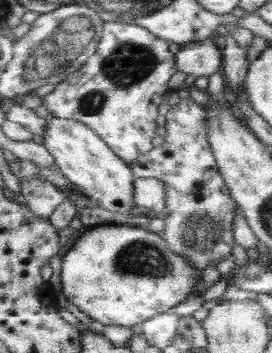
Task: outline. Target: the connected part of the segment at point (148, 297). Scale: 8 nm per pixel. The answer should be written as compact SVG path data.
M110 223L91 227L63 256L62 267L63 291L68 301L104 325L124 325L131 328L161 313L171 312L174 307L186 302L196 290L206 291L198 289L203 278L202 271L192 265L188 257L172 251L170 243L162 234L130 224Z

